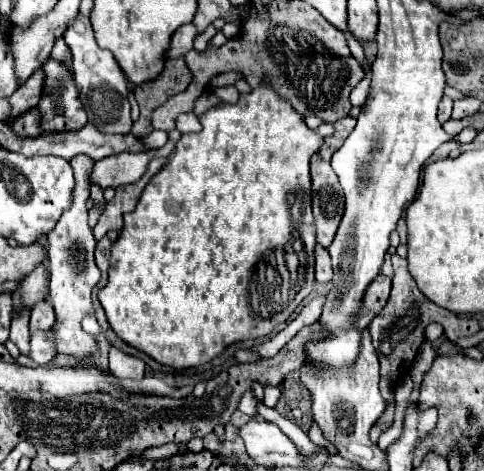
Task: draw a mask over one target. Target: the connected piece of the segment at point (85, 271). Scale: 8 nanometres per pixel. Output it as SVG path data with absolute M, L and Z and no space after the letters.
M79 155L71 159L71 167L75 173L75 191L73 191L73 203L71 207L61 215L55 229L49 233L49 273L51 273L51 305L57 315L57 323L53 327L55 331L55 343L57 351L63 355L73 355L77 361L85 361L97 351L97 343L93 335L85 333L81 329L81 319L93 311L91 305L91 291L101 279L101 271L95 265L95 237L93 231L87 225L87 199L89 199L89 173L93 169L93 161L87 155Z

